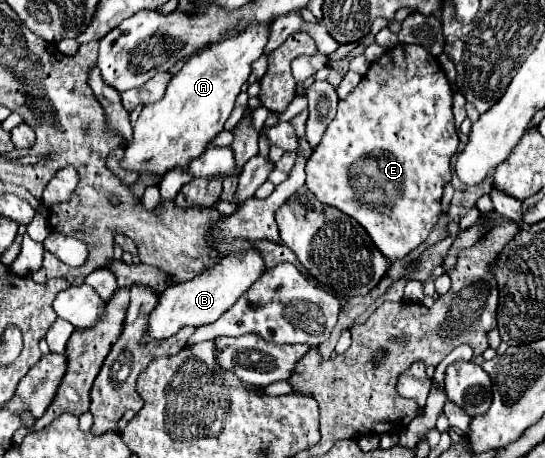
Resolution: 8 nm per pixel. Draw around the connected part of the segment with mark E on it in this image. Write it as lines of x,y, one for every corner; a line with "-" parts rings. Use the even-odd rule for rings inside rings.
398,46
394,50
388,50
378,62
370,64
368,74
362,78
362,82
356,86
356,90
352,90
348,94
346,100
338,102
338,112
334,116
334,120
328,124
324,138
318,146
318,150
312,152
312,156
306,162
306,186
310,188
310,192
328,206
334,206
338,210
342,210
344,214
352,216
372,238
374,246
390,260
400,260
406,254
410,254
412,250
416,250
430,234
430,230
436,226
438,216
442,212
440,208
440,200
442,200
442,192
444,186
452,180
452,170
450,170
450,160
458,150
458,134
454,130
454,116
452,116
452,92
450,92
450,84
448,78
444,74
444,70
440,68
440,64
436,62
436,58
432,54
426,54
426,50
422,50
422,46

